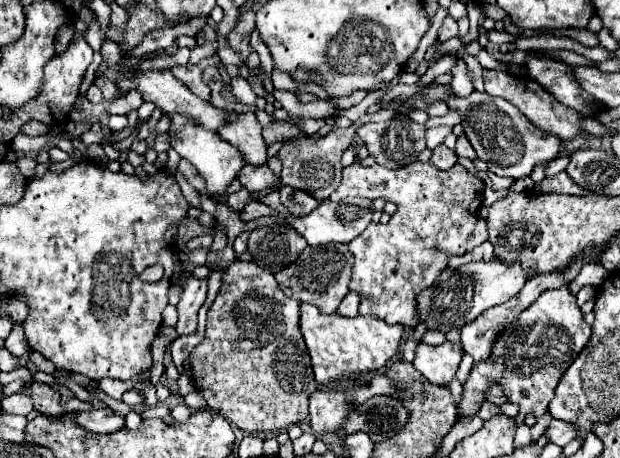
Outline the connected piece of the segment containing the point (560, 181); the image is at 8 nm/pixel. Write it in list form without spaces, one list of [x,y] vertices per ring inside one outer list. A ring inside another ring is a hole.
[[[564,170],[558,172],[556,176],[548,176],[546,180],[542,180],[540,190],[552,192],[552,194],[572,194],[572,196],[590,196],[592,194],[590,190],[576,186],[576,182],[572,182]]]

